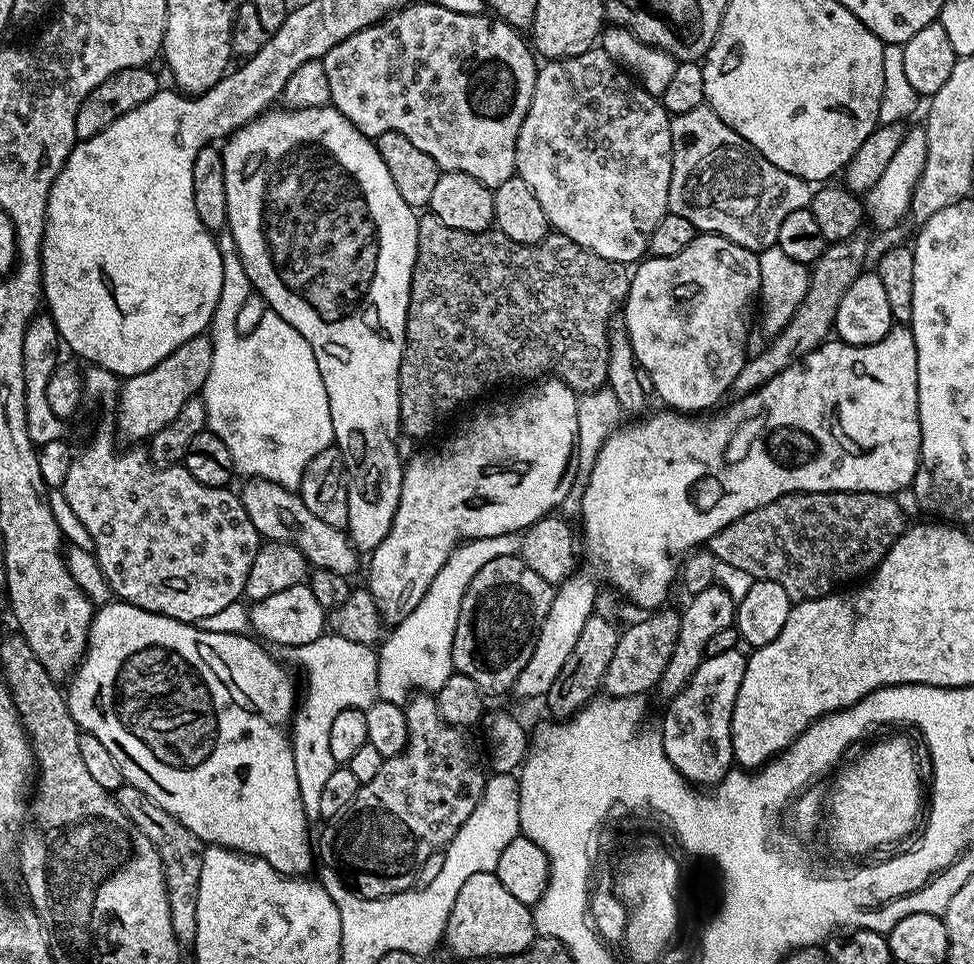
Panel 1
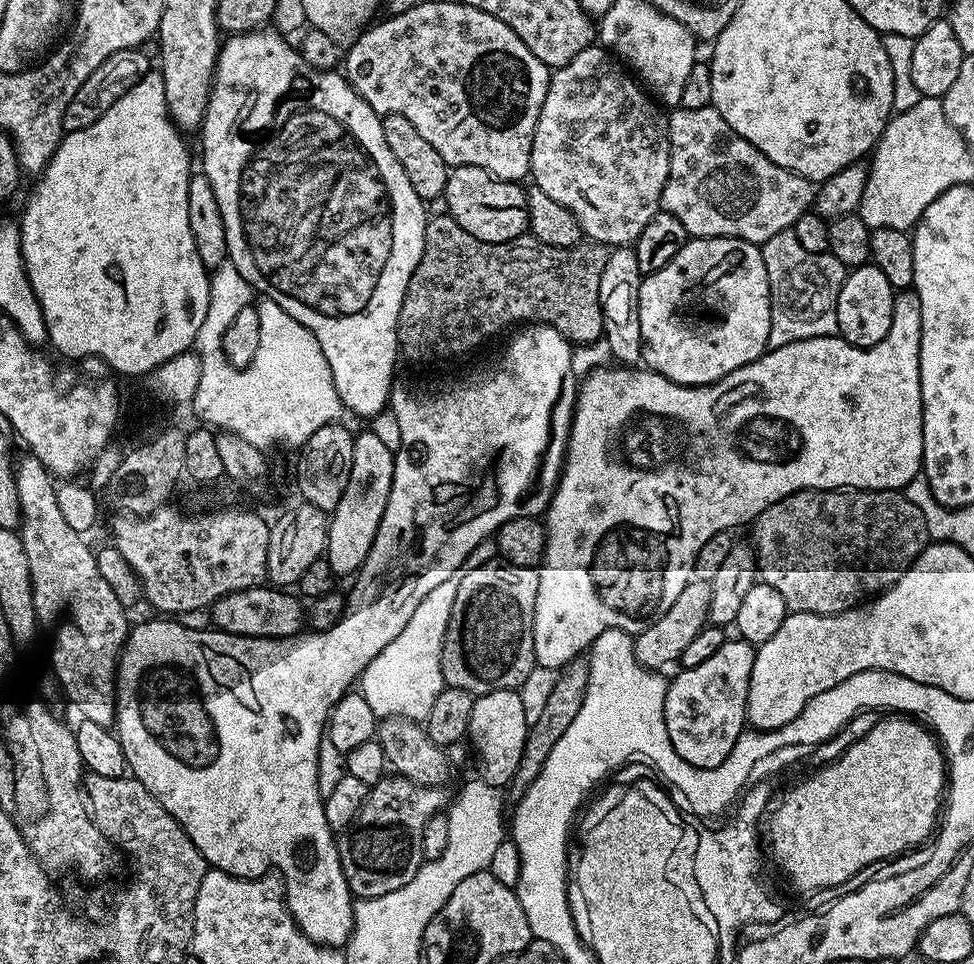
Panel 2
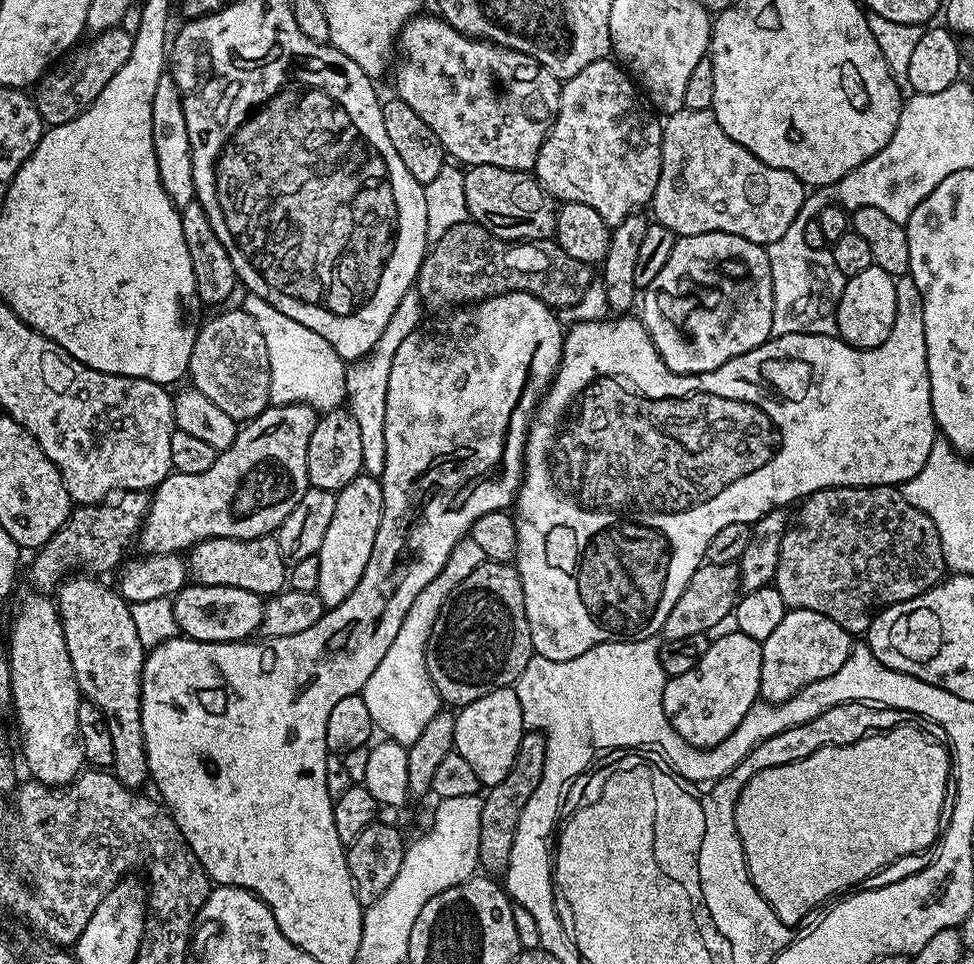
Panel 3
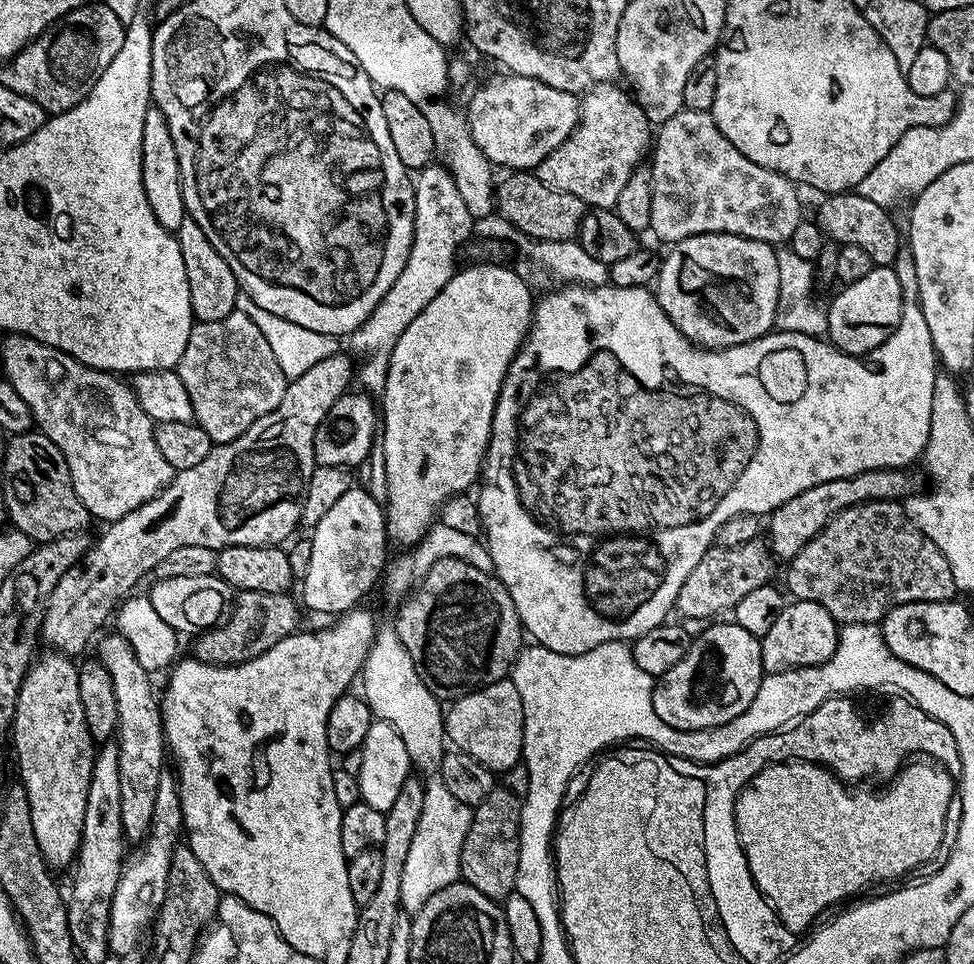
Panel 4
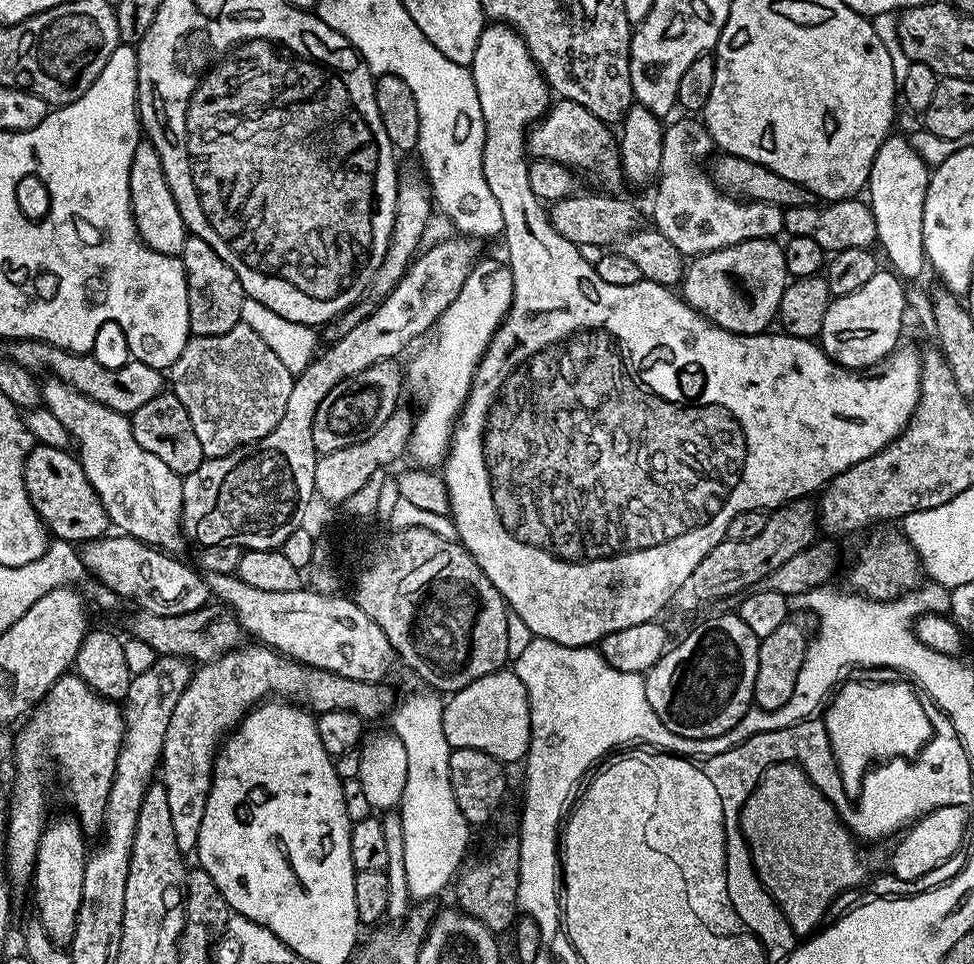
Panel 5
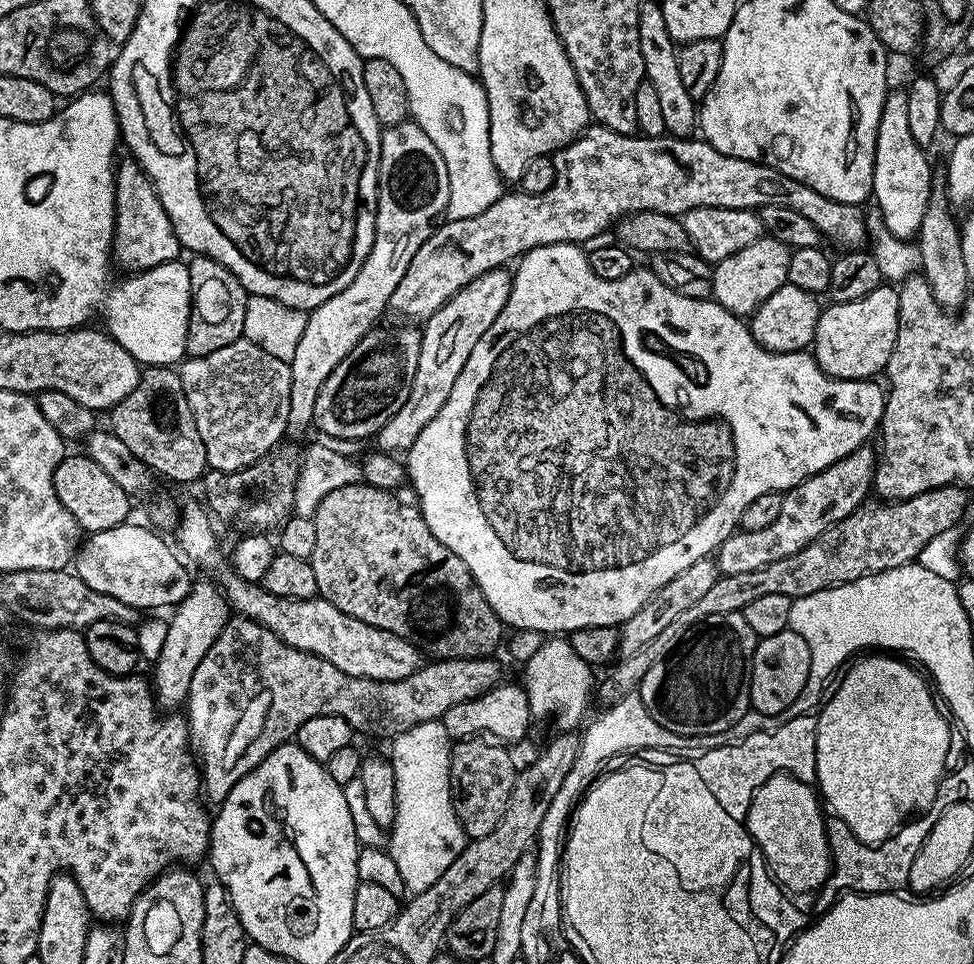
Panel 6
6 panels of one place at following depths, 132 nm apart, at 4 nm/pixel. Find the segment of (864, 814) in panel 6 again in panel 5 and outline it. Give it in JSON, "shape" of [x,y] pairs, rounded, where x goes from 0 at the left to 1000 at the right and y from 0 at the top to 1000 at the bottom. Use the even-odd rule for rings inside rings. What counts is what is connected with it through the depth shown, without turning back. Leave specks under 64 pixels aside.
{"shape":[[[875,705],[872,710],[866,710],[857,715],[856,721],[849,727],[850,735],[844,739],[844,746],[864,815],[872,828],[879,828],[884,825],[883,812],[886,809],[888,812],[897,790],[939,786],[957,763],[959,753],[946,719],[935,709],[903,705],[900,710],[890,710],[887,705]]]}

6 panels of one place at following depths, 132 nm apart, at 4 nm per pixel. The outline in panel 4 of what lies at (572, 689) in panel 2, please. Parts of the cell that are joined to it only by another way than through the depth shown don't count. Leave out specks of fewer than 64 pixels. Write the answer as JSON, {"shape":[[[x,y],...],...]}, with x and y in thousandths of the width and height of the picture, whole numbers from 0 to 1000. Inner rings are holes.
{"shape":[[[537,791],[529,793],[523,801],[512,802],[503,824],[499,824],[495,833],[488,835],[483,861],[478,861],[478,873],[474,873],[472,913],[510,936],[517,936],[530,923],[534,850],[536,836],[540,832],[540,820],[544,820],[544,807]]]}

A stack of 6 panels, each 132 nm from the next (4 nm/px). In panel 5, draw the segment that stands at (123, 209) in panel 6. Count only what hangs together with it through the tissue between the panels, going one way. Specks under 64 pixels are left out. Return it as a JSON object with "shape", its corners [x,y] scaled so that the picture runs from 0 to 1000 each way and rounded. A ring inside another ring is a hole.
{"shape":[[[151,143],[144,144],[138,156],[138,168],[133,168],[133,205],[136,225],[146,251],[162,263],[188,267],[195,242],[183,218],[183,210],[179,210],[175,189],[170,189],[166,164],[162,164],[162,156]]]}

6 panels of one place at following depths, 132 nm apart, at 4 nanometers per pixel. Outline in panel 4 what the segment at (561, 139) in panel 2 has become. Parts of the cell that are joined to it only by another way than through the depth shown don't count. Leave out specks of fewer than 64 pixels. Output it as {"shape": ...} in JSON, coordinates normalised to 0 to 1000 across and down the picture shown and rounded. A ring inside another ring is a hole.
{"shape":[[[636,86],[612,87],[599,96],[593,108],[593,123],[591,133],[569,156],[553,172],[548,176],[548,182],[561,193],[569,197],[577,197],[581,201],[589,201],[589,205],[598,205],[601,214],[608,216],[631,217],[634,210],[634,200],[643,193],[647,186],[647,180],[658,173],[657,166],[666,161],[671,149],[671,130],[665,126],[659,110],[655,107],[648,94],[636,91]]]}

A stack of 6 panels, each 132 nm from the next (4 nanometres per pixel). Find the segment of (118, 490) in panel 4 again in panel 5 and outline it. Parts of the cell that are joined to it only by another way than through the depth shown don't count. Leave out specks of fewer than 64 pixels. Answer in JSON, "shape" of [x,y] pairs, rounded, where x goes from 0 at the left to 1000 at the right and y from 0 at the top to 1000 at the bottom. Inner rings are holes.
{"shape":[[[56,392],[44,395],[43,419],[74,449],[77,464],[82,464],[80,476],[109,529],[114,547],[174,575],[184,574],[184,568],[191,564],[185,541],[189,499],[166,475],[158,475],[154,467],[142,463],[134,435]]]}

